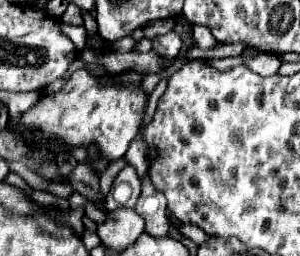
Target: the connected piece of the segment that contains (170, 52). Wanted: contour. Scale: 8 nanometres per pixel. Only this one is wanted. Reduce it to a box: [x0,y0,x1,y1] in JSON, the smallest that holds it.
[153,31,183,57]

